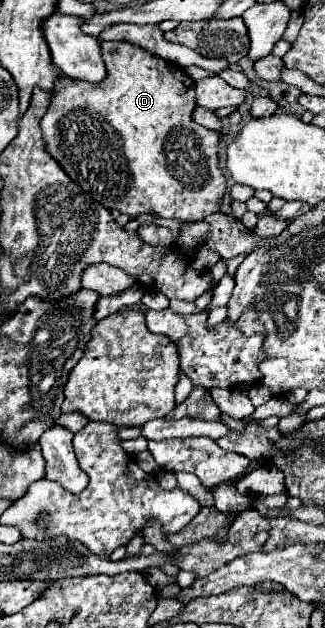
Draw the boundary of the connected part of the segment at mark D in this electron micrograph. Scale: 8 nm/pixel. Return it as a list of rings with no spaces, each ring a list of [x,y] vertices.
[[[101,42],[101,54],[105,60],[105,68],[107,68],[107,76],[97,82],[85,82],[85,80],[75,80],[69,78],[65,74],[59,74],[55,80],[55,88],[53,88],[53,98],[51,98],[51,106],[47,110],[47,114],[41,120],[41,130],[43,130],[43,138],[45,138],[45,150],[51,154],[51,158],[65,170],[65,174],[79,184],[95,202],[99,202],[101,206],[109,208],[109,210],[119,210],[131,218],[135,218],[137,214],[143,212],[157,212],[163,218],[181,218],[181,220],[203,220],[205,216],[209,216],[211,212],[219,210],[219,202],[221,196],[227,190],[227,182],[223,172],[217,166],[217,146],[219,146],[219,132],[215,130],[207,130],[201,124],[197,124],[193,120],[193,110],[195,110],[195,82],[183,72],[181,66],[173,66],[171,62],[149,54],[147,50],[129,44],[129,42]]]

